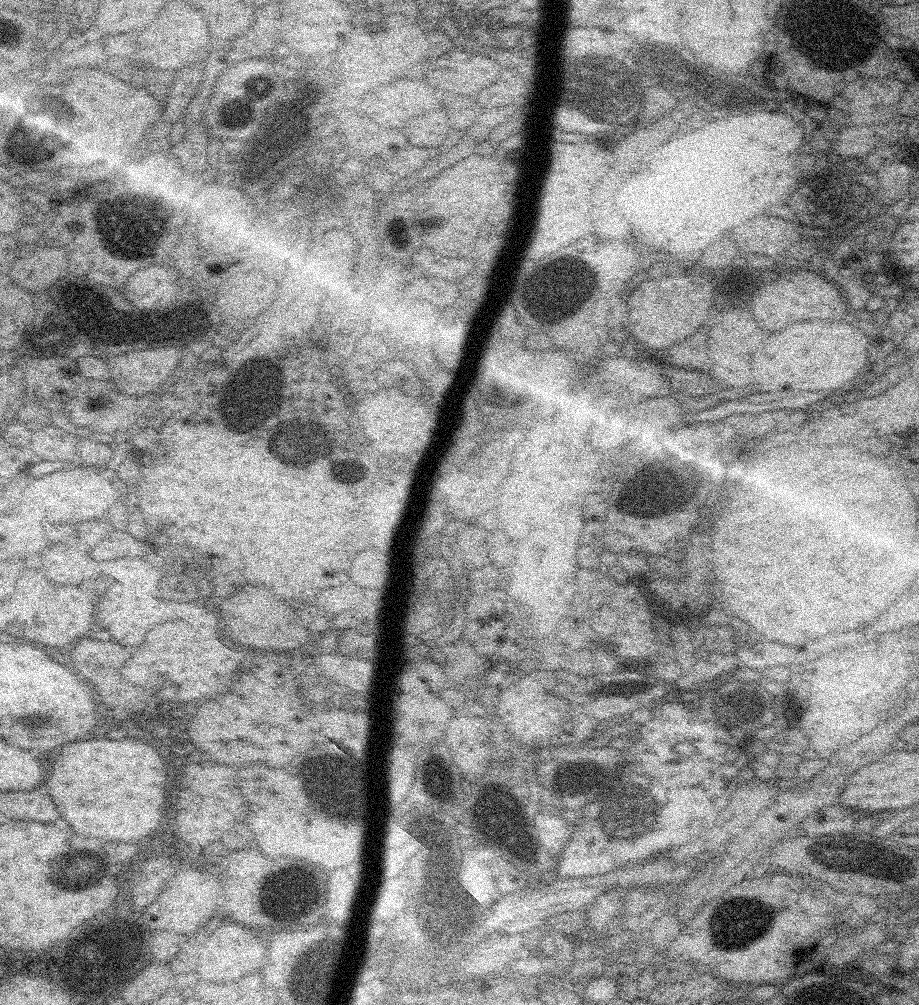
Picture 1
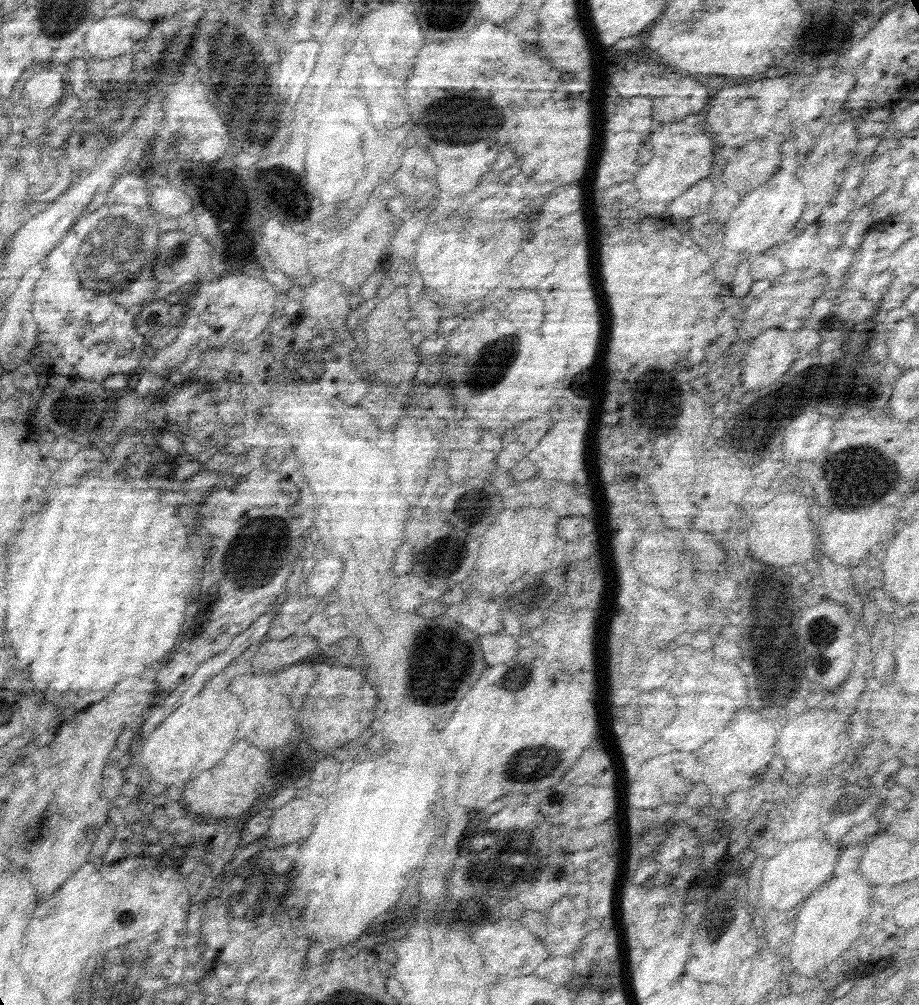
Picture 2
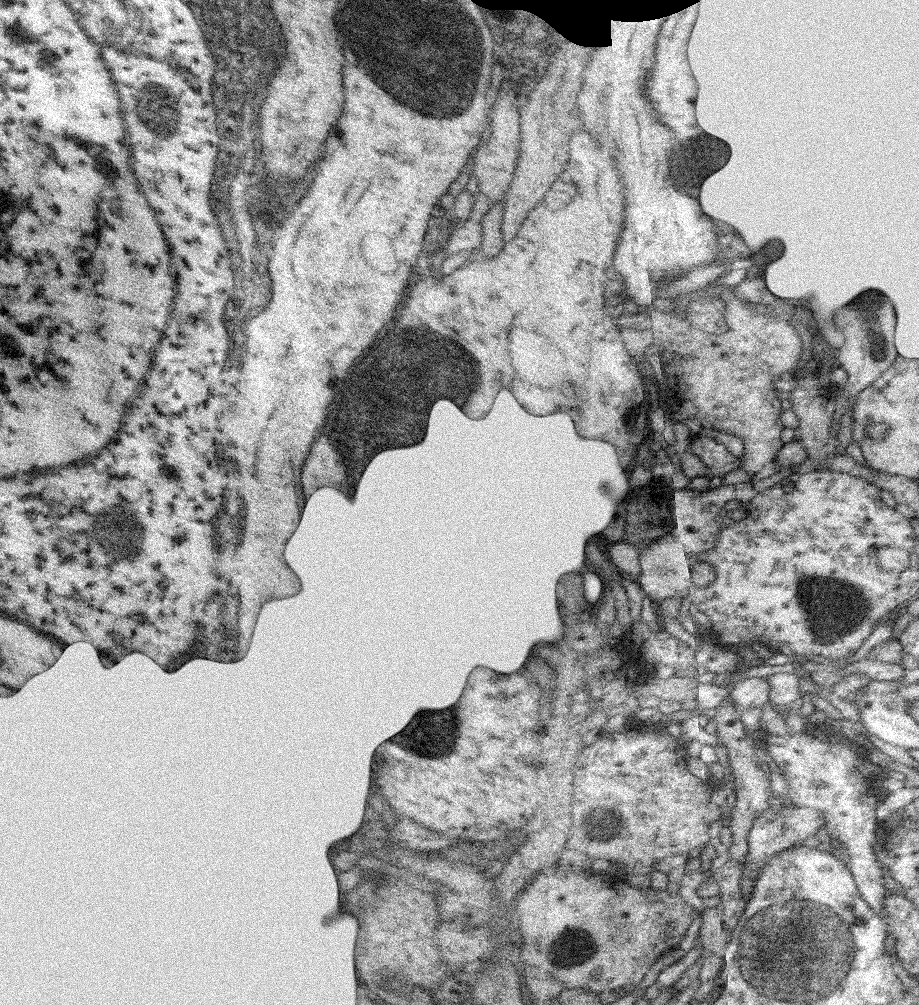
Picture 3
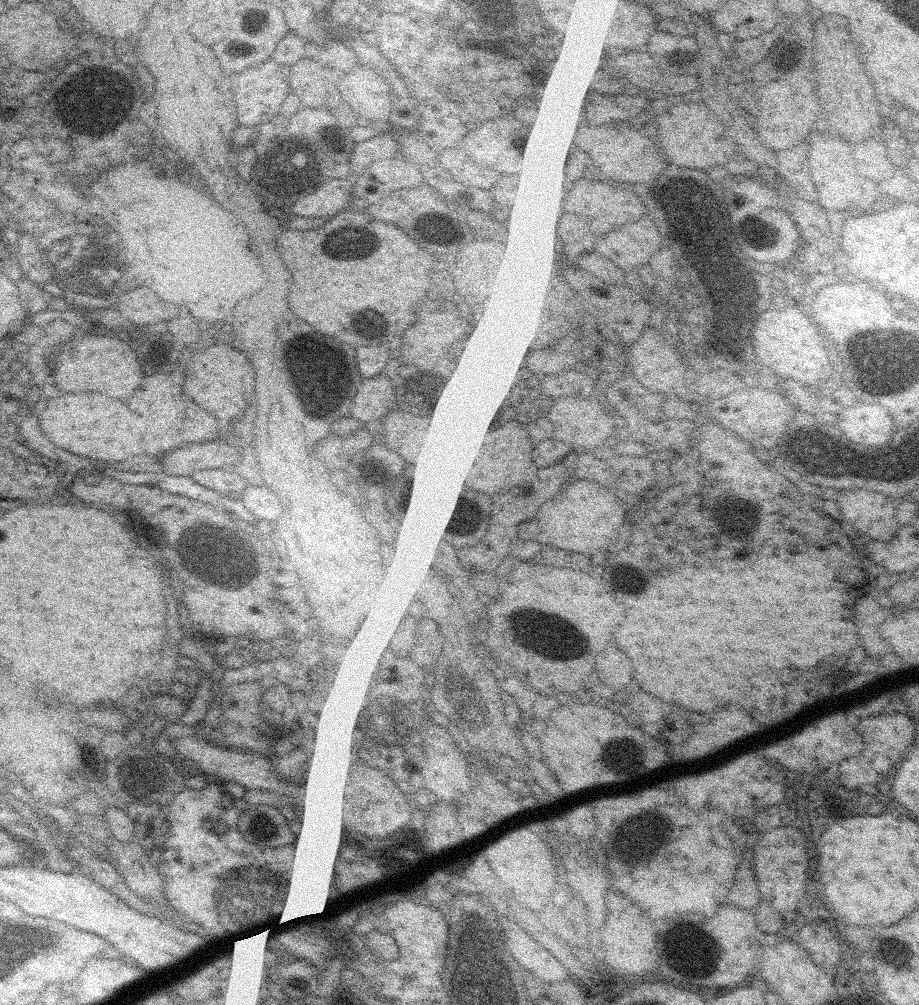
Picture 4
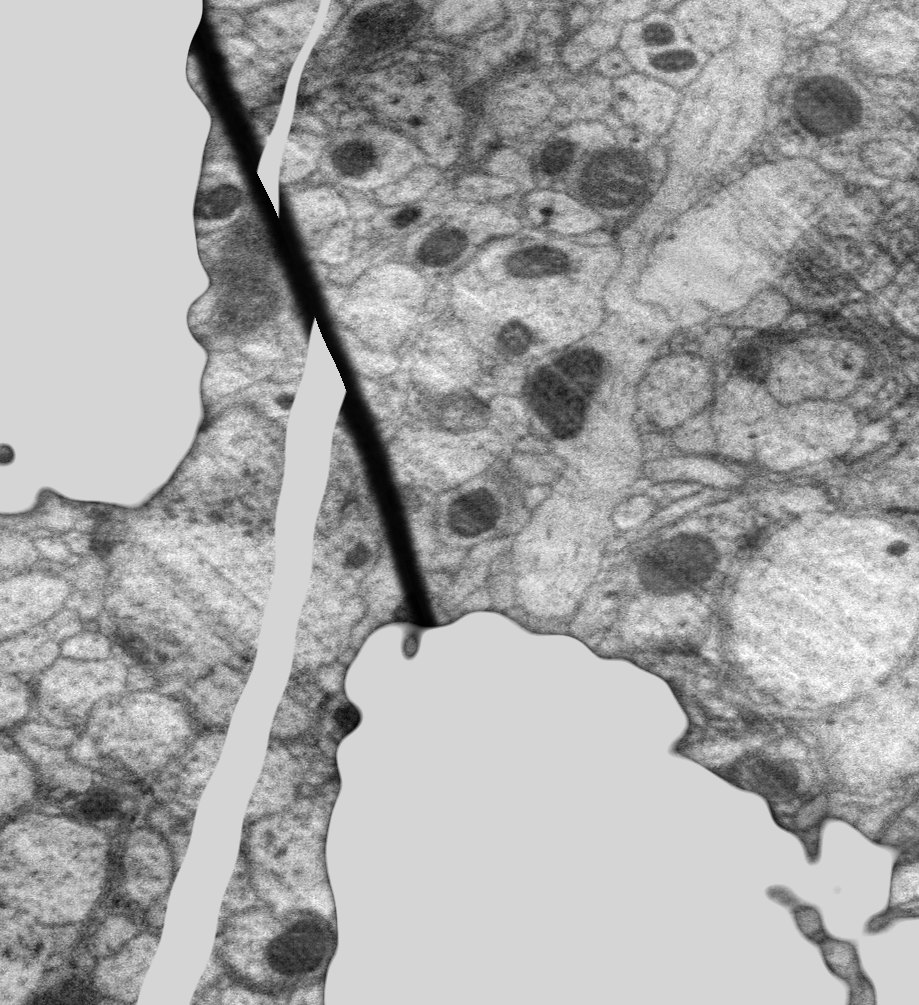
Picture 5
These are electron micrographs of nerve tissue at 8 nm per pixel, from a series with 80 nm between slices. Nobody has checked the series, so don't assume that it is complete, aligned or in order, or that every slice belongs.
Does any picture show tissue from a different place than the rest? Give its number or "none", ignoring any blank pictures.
3

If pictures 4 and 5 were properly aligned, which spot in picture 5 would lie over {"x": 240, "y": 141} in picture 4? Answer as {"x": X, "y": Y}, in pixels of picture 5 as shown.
{"x": 667, "y": 150}

